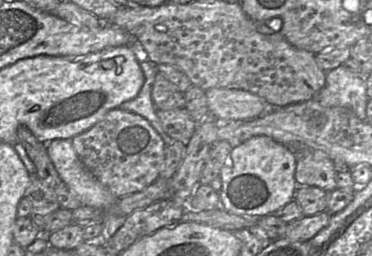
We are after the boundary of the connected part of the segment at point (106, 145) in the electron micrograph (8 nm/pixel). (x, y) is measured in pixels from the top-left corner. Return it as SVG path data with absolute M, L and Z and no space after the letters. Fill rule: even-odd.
M120 108L110 110L99 122L71 139L79 159L92 175L117 198L142 191L157 178L164 163L165 144L148 120Z

